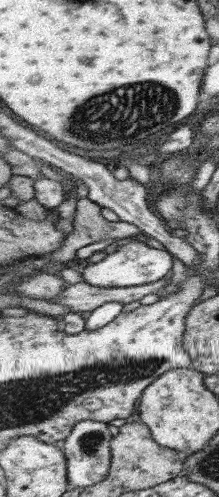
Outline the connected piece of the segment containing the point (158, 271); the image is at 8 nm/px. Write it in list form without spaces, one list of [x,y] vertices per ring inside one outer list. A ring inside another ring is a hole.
[[[132,241],[118,247],[112,254],[107,255],[100,262],[89,263],[83,269],[83,277],[86,282],[92,286],[101,286],[102,288],[126,288],[129,286],[142,286],[162,280],[170,276],[174,268],[174,258],[170,251],[160,250],[150,247],[142,241]]]

